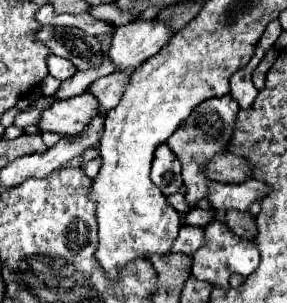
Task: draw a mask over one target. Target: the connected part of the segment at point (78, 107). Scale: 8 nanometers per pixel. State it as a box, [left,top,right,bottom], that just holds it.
[36,92,96,136]

